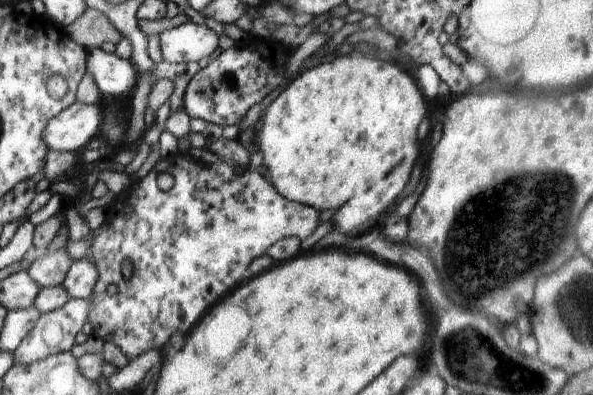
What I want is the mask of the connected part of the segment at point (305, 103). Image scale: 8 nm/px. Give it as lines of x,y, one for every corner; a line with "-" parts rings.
350,53
345,56
337,56
329,63
323,63
314,66
308,70
301,71
299,77
293,79
290,84
286,85
284,91
266,107
261,125
257,128
258,143
257,150
263,153
264,164
267,166
271,177
271,183
274,188
288,200
309,206
319,211
325,209
339,209
341,205
347,203
351,195
355,195
357,185
369,185
369,181
379,181
385,175
389,175
393,168
397,167
407,157
407,153
417,147
417,127
423,121
425,116
425,99
421,87
417,81
414,81
407,71
395,64
394,61
388,62
380,58
372,58
367,55

